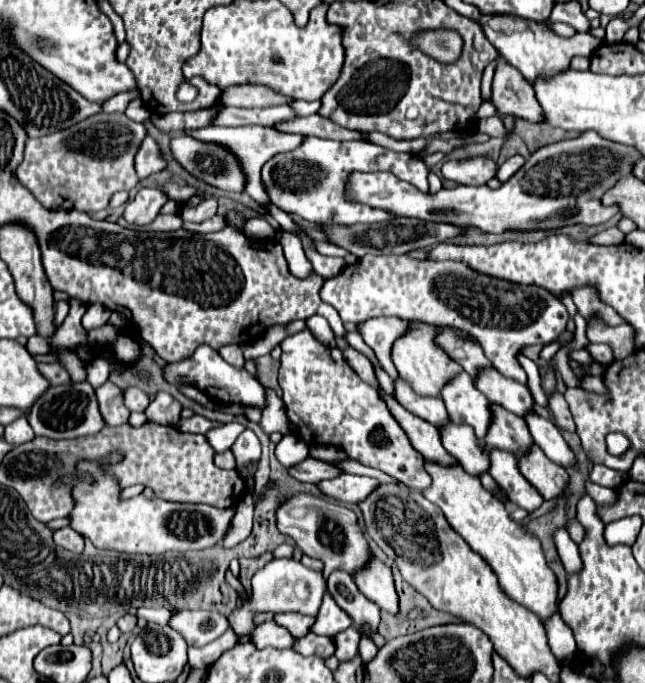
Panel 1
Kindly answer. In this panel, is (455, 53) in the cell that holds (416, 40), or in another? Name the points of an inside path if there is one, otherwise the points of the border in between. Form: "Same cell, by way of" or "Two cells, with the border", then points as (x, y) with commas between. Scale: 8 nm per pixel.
Same cell, by way of (436, 50)

